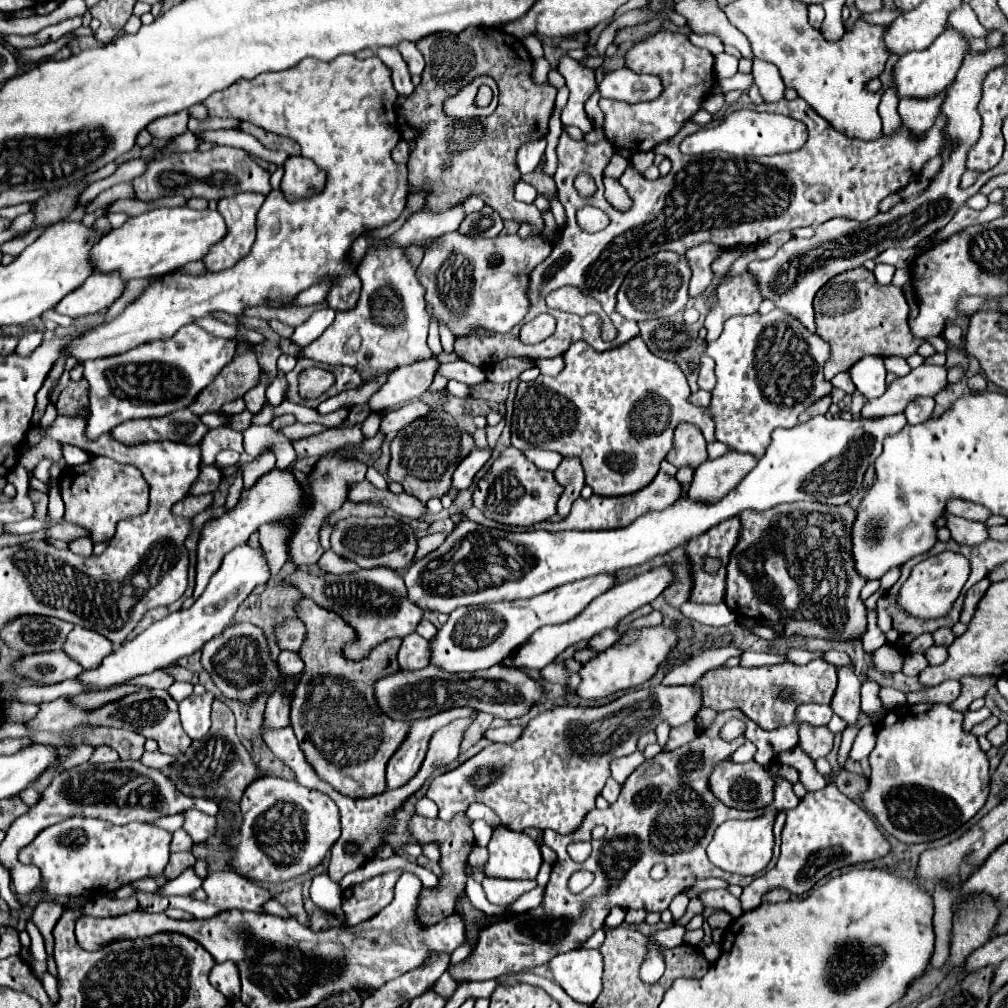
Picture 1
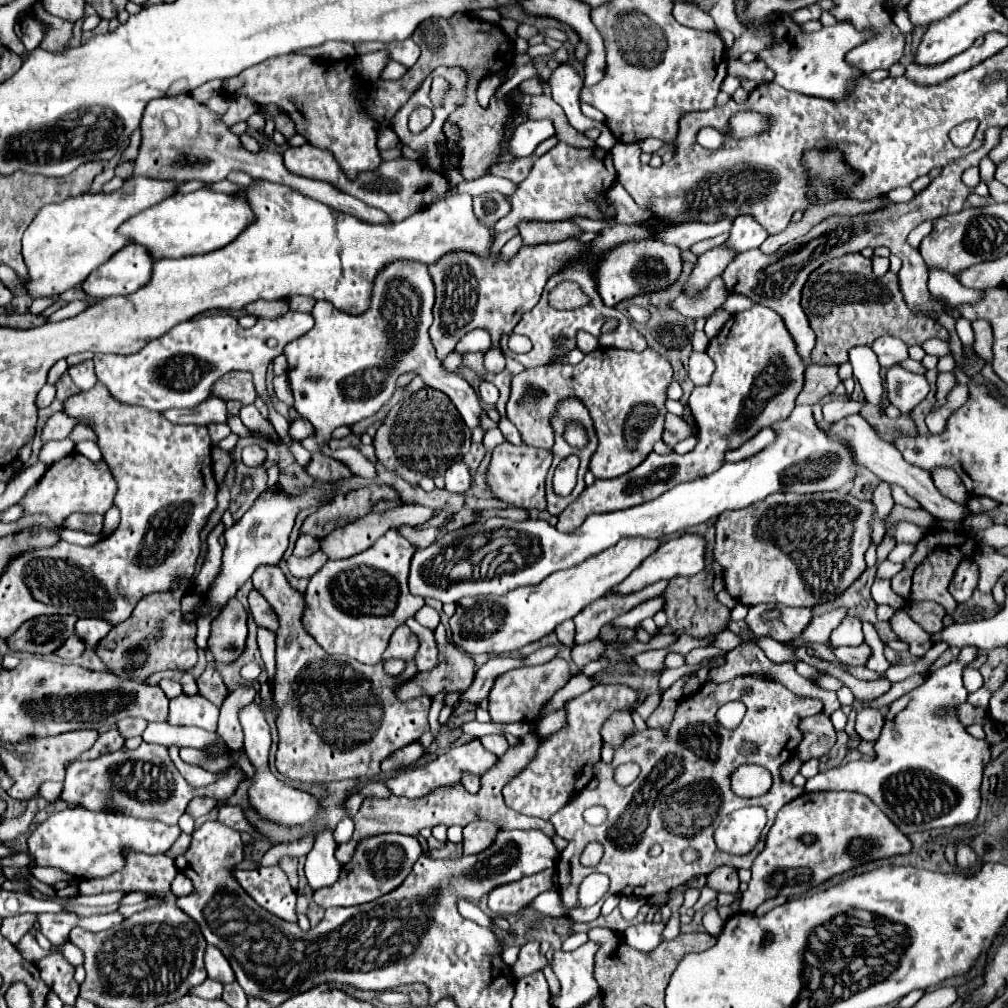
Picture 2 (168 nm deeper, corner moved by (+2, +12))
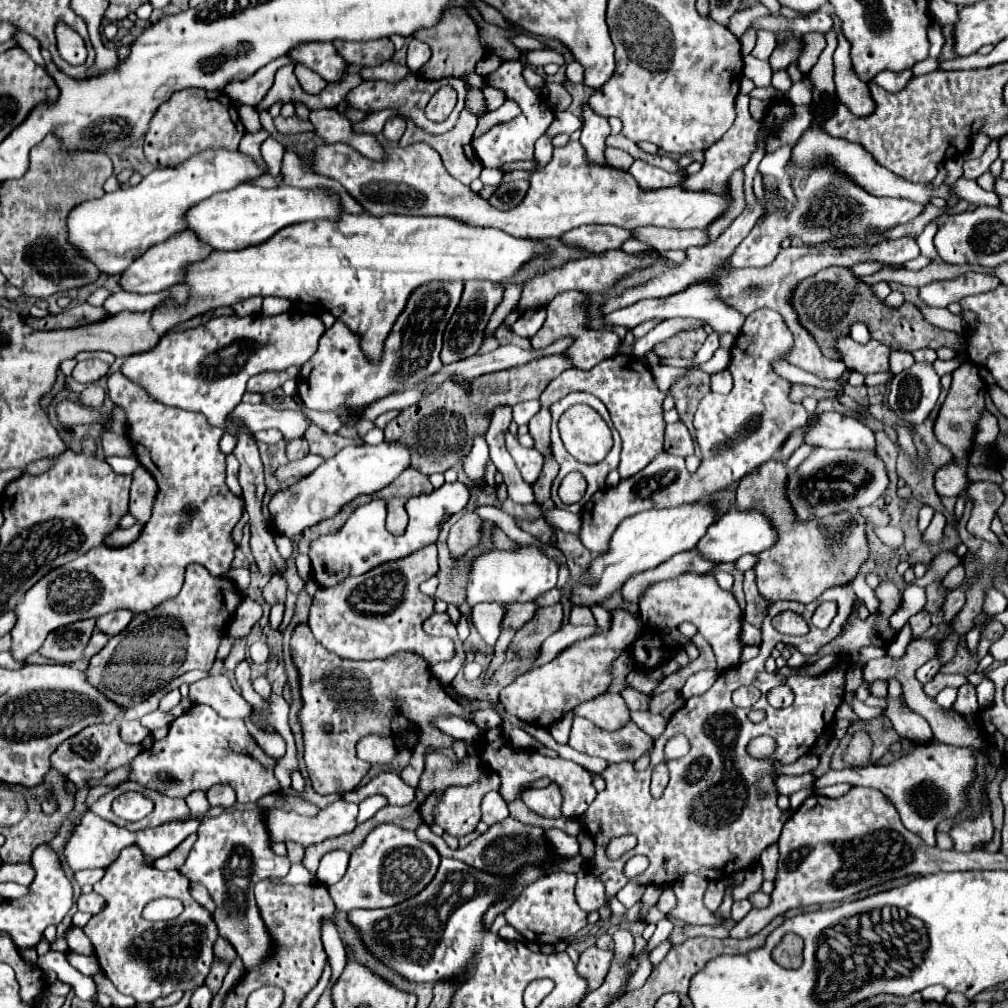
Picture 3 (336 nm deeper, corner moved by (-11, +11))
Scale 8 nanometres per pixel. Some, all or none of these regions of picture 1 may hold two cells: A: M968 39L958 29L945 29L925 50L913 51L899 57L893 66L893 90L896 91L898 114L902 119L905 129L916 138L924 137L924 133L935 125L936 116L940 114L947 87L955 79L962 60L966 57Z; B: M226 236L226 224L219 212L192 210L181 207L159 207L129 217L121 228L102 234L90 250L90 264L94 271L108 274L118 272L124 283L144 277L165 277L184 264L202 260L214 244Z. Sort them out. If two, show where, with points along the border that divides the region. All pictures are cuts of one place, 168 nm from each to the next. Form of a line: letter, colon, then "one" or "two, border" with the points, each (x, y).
A: two, border (943, 92), (941, 91), (937, 95), (925, 98), (902, 96), (899, 99)
B: one

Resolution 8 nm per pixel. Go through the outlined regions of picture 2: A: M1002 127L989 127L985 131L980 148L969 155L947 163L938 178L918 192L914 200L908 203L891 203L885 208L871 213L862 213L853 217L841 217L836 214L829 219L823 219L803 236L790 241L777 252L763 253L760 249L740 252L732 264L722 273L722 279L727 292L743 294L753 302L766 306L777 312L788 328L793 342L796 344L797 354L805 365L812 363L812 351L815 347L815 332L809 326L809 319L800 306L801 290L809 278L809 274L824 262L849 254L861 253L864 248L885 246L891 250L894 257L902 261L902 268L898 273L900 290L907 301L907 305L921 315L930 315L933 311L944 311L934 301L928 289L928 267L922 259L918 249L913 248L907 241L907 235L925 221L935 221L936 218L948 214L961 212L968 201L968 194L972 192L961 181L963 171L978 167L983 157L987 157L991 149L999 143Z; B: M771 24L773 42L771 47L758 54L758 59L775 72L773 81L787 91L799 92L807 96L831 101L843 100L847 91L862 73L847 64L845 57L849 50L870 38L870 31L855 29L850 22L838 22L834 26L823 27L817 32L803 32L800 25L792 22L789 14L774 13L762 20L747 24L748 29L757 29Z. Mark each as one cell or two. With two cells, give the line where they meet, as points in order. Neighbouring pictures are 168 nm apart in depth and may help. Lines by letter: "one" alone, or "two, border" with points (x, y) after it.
A: one
B: one

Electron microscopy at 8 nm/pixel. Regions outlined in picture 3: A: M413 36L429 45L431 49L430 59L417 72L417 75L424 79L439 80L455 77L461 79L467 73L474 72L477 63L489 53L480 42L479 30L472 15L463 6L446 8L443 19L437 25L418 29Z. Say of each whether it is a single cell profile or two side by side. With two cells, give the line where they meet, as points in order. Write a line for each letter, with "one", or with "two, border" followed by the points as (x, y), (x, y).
A: one

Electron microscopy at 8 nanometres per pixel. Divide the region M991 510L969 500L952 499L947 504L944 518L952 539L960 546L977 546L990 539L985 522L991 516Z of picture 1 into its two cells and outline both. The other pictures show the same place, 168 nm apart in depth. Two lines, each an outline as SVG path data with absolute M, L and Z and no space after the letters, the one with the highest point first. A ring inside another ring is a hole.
M952 499L947 504L946 511L952 516L965 518L974 522L987 522L990 518L991 510L981 504L970 502L969 500Z
M947 511L944 512L944 518L947 519L947 529L951 531L952 539L960 546L977 546L990 539L988 527L984 522L974 522L952 516Z

